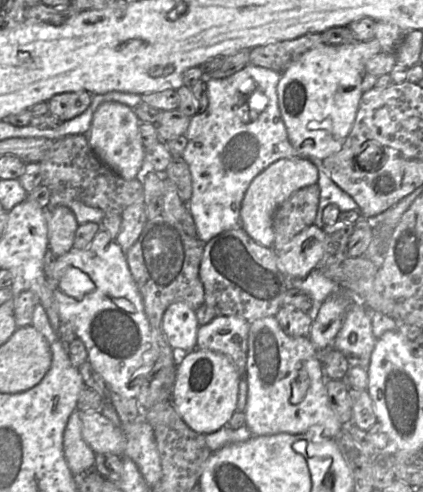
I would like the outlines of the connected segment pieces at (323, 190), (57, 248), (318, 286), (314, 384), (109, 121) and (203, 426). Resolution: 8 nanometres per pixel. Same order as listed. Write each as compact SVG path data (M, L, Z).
M316 158L310 159L318 168L319 178L318 186L320 188L319 206L314 224L323 229L324 208L329 204L335 204L340 211L358 210L358 205L354 199L339 188L327 174L326 168L323 166L322 160Z
M57 206L46 212L48 247L56 257L60 257L73 247L79 224L72 210L66 206Z
M317 268L305 278L288 278L288 288L297 288L306 293L312 300L312 308L307 312L314 321L321 304L330 296L339 293L339 286L326 277Z
M265 317L250 322L248 334L248 355L246 379L248 383L246 423L253 436L274 434L305 434L312 426L321 426L323 437L335 439L344 428L344 424L328 406L325 374L321 362L321 353L308 337L291 337L279 326L275 317Z
M108 101L98 106L87 133L89 145L96 156L125 180L141 179L146 172L146 149L139 132L140 120L134 109L125 104Z
M197 350L183 357L177 366L172 404L188 427L207 435L228 425L236 411L239 383L240 376L226 355L210 350Z

